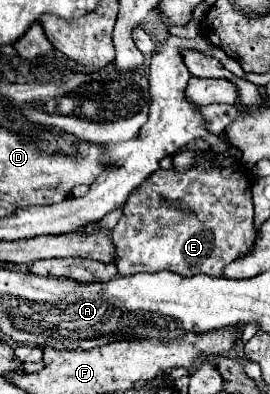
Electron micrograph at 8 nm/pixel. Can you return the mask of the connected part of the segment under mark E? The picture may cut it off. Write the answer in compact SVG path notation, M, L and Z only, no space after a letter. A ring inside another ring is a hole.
M198 159L196 167L178 173L174 169L158 169L152 173L142 187L138 187L124 205L124 217L120 217L118 225L112 229L112 243L116 247L116 259L120 275L134 273L156 273L156 271L172 271L182 277L194 275L210 275L220 277L222 269L234 259L246 255L254 245L254 207L250 195L250 179L240 165L230 165L224 169L212 167L208 161ZM168 201L188 205L192 215L184 215Z

